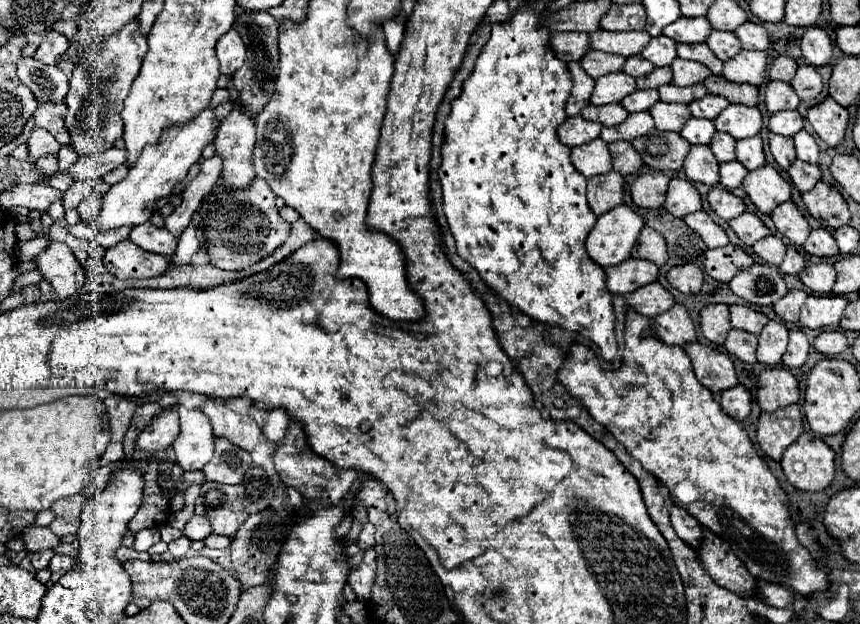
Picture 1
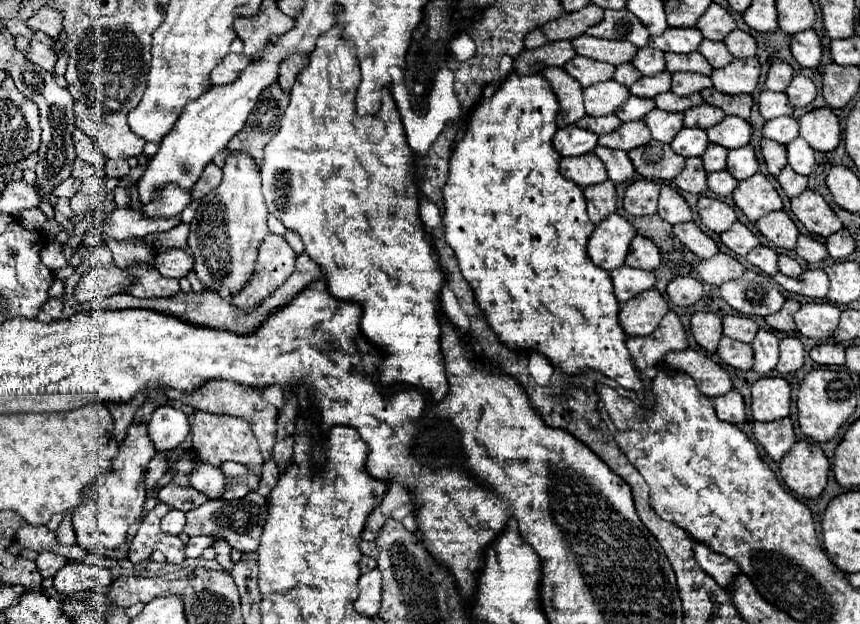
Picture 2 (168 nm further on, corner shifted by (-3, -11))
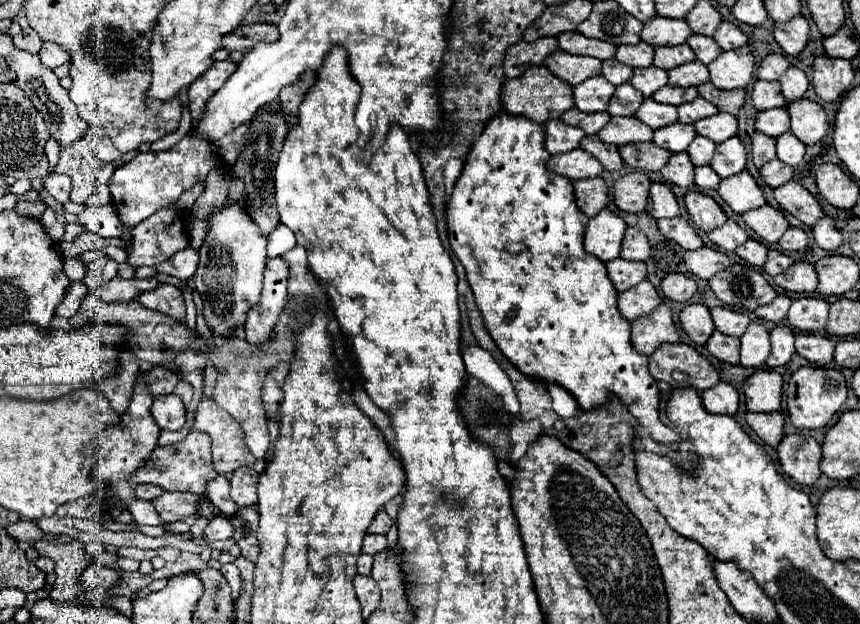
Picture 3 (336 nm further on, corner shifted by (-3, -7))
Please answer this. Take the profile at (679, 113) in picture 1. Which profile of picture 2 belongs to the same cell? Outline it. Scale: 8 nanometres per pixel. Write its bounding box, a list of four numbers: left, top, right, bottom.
[644,108,684,144]

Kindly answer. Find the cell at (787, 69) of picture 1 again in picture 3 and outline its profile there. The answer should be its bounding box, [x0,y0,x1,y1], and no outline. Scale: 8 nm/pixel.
[758,54,790,80]

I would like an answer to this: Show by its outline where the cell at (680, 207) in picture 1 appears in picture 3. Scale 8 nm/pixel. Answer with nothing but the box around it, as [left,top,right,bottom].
[648,182,680,218]

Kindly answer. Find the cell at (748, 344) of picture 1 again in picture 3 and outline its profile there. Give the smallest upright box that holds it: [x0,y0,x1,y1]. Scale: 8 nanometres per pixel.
[706,330,740,364]

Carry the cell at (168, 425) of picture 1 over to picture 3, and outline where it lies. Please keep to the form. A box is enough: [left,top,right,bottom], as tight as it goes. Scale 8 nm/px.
[150,394,186,430]

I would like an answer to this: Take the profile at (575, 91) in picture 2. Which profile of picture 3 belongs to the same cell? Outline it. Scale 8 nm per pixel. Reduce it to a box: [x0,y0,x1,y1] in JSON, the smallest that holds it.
[500,66,574,124]

